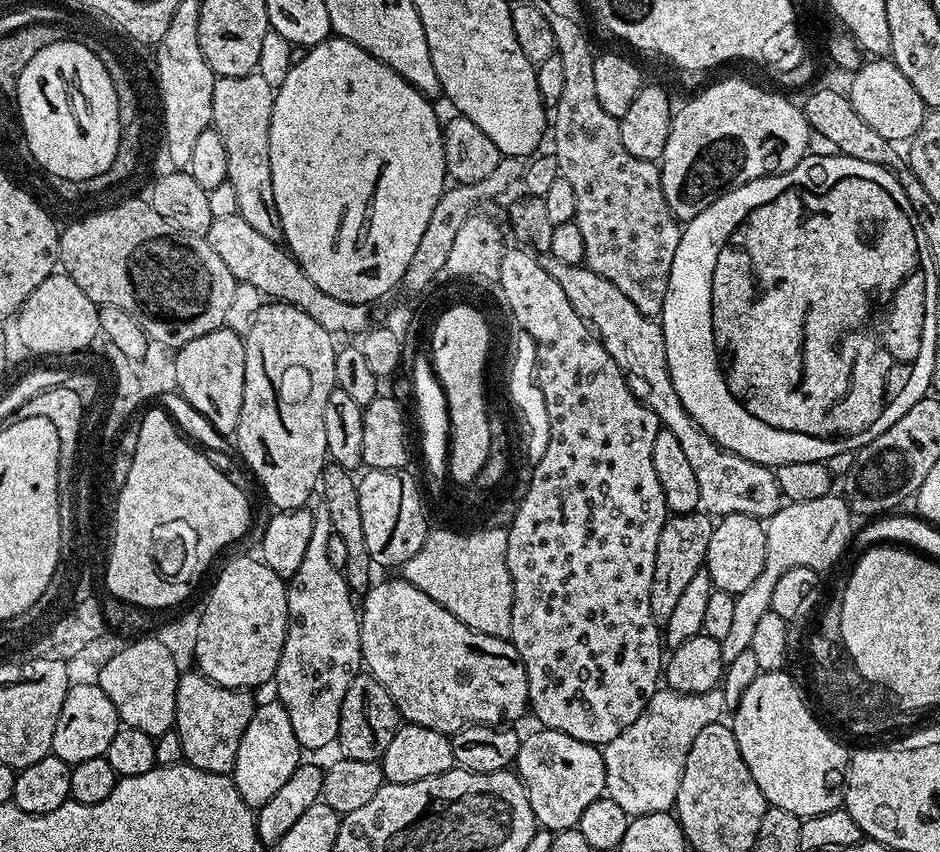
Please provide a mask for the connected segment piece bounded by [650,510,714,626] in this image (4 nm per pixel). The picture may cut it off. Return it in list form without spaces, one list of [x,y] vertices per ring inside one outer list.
[[[703,510],[672,514],[664,521],[662,534],[658,534],[658,554],[654,558],[654,582],[650,586],[650,610],[654,614],[657,624],[662,626],[667,622],[680,595],[686,591],[686,585],[694,579],[694,574],[698,574],[700,568],[705,567],[713,527],[713,517]]]

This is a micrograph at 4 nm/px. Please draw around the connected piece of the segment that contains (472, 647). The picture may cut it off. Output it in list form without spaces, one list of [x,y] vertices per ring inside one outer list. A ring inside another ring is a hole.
[[[397,578],[375,584],[363,593],[364,604],[362,600],[358,612],[362,664],[375,680],[386,686],[407,723],[451,734],[468,724],[508,726],[513,723],[511,720],[529,711],[526,666],[522,666],[522,658],[511,639],[503,640],[467,628],[450,610],[408,580]]]

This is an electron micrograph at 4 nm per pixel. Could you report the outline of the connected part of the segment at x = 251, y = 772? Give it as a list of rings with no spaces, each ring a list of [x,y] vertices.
[[[269,700],[269,704],[257,703],[256,713],[250,718],[250,726],[246,726],[242,742],[238,742],[238,754],[230,773],[238,794],[242,794],[242,798],[253,810],[270,802],[270,798],[274,798],[274,793],[290,779],[290,774],[294,774],[302,762],[302,749],[298,738],[294,738],[290,714],[286,714],[279,700]]]

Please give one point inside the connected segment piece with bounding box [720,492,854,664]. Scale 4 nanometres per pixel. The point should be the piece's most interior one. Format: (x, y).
(815, 533)

